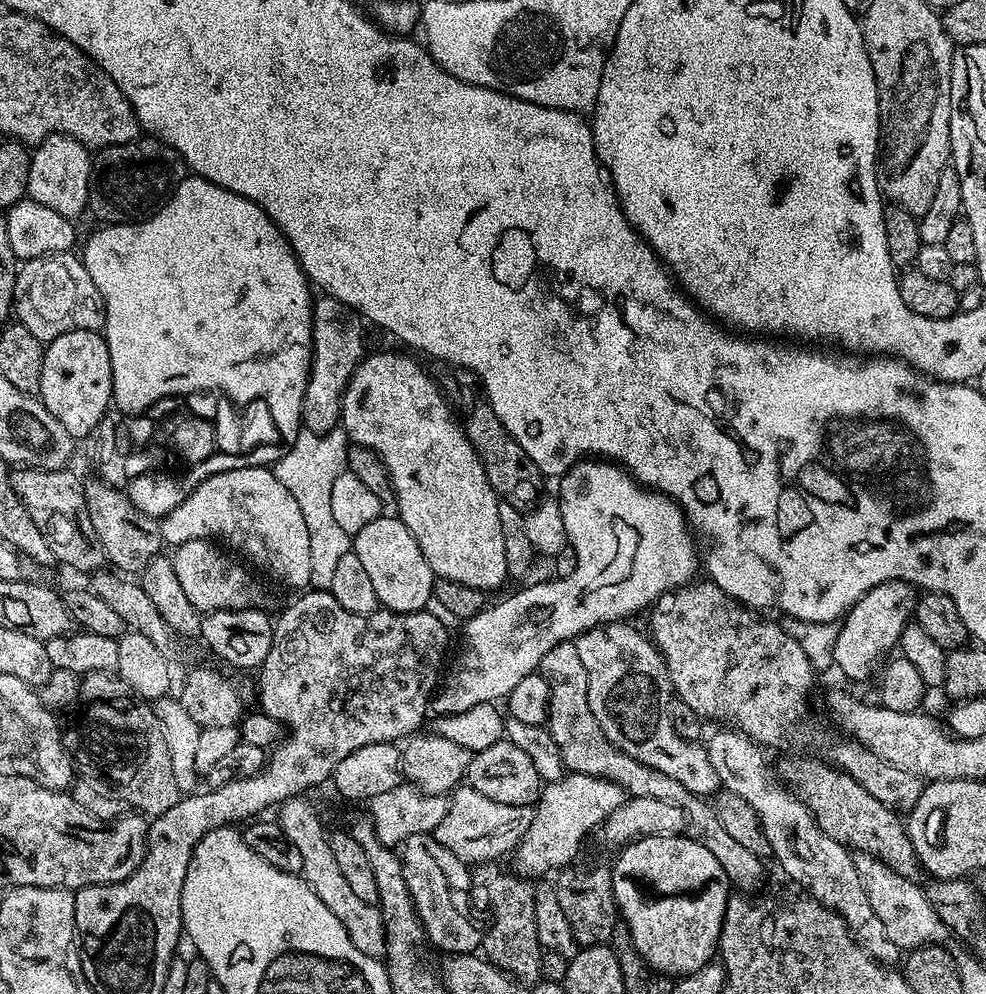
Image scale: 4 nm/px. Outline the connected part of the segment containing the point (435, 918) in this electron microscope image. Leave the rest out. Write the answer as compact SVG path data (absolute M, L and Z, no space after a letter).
M430 832L422 834L410 834L399 849L400 865L402 874L406 878L406 890L410 890L412 905L416 908L418 918L424 927L424 934L429 945L441 948L444 954L472 954L481 947L482 928L472 921L472 912L468 909L468 892L472 888L472 877L469 865L463 864L442 842L438 842L435 835Z

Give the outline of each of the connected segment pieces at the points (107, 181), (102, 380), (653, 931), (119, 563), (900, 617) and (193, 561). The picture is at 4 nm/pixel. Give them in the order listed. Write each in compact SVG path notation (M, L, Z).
M155 138L99 149L92 156L88 208L104 224L139 224L151 218L189 174L188 163L169 144Z
M88 328L70 330L58 338L47 341L42 358L42 382L38 398L66 426L66 434L74 438L87 438L94 429L105 423L108 408L112 404L112 367L110 366L110 350L100 332L92 332Z
M681 834L678 836L643 836L641 840L633 840L630 844L625 844L619 849L620 857L616 860L616 865L611 865L612 873L612 889L614 890L614 898L616 899L616 911L619 919L628 927L628 933L632 935L632 941L636 947L636 952L649 968L657 974L663 974L665 977L679 978L689 976L690 973L696 972L702 966L713 963L714 957L718 952L720 942L720 931L722 930L722 922L726 914L726 906L730 895L730 885L728 883L728 875L726 870L722 870L718 858L714 858L714 854L710 854L710 850L706 850L706 846L701 844L699 840L692 839L691 835Z
M93 478L85 479L83 486L86 506L90 510L90 523L94 526L94 534L98 534L98 542L104 547L107 563L124 574L143 572L146 565L161 555L165 547L159 523L153 517L138 511L130 502L127 491L121 490L115 484Z
M891 580L882 586L874 586L874 590L867 592L846 613L839 625L833 658L835 667L840 667L841 674L852 680L868 680L875 674L876 667L878 672L885 663L884 655L899 645L902 630L913 623L917 599L917 589L901 580Z
M191 540L175 545L173 552L176 553L171 553L170 559L174 566L174 574L178 574L178 582L181 583L186 598L194 602L201 614L218 610L265 607L263 586L243 568L245 565L239 559L231 560L227 556L229 553L219 543Z

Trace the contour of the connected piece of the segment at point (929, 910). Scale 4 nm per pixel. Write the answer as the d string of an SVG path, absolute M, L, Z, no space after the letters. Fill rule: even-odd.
M857 852L852 857L854 870L858 870L858 878L862 878L862 886L866 890L866 898L870 898L870 906L874 914L878 914L882 927L886 930L886 938L894 942L901 950L923 948L925 944L945 943L950 933L942 918L928 901L927 891L920 884L902 878L902 874L894 874L894 870L878 858L865 852Z

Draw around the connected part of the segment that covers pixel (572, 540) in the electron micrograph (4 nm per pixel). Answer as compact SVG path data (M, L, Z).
M584 458L572 465L559 477L562 524L567 543L576 557L576 564L569 576L547 580L545 584L524 586L521 592L500 600L496 605L485 607L474 618L463 621L464 633L460 636L460 653L452 664L452 677L448 685L437 691L430 701L436 716L458 714L470 710L470 706L503 701L526 678L537 671L540 659L563 640L575 641L586 630L600 624L627 621L628 616L647 609L656 603L656 597L674 588L682 588L698 572L697 541L684 518L684 512L676 501L649 490L633 480L619 464L601 462L596 458Z

